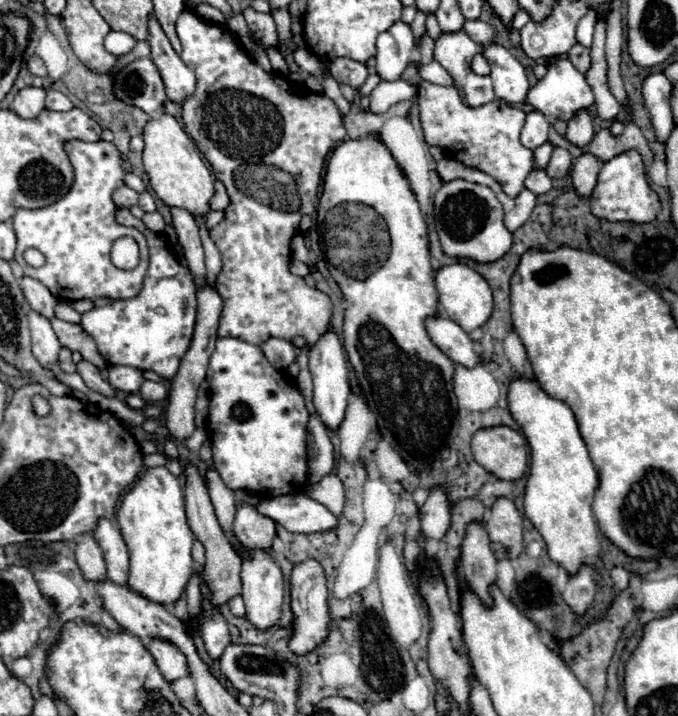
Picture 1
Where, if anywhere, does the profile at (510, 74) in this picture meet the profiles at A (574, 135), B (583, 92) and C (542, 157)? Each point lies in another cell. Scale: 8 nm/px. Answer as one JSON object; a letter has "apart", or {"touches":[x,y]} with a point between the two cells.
{"A":"apart","B":{"touches":[525,94]},"C":"apart"}

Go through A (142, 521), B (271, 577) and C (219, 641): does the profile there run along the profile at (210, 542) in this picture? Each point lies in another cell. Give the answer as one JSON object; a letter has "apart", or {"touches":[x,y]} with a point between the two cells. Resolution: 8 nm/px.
{"A":{"touches":[185,510]},"B":{"touches":[240,576]},"C":{"touches":[209,594]}}

